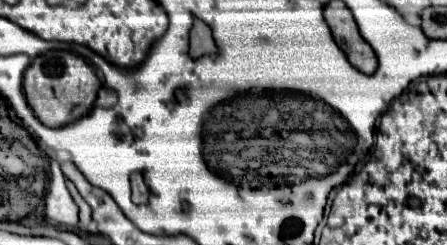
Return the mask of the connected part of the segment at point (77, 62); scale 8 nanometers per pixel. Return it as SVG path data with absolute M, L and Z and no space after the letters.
M52 50L38 56L28 66L28 70L24 72L22 86L28 98L28 104L32 106L36 116L44 120L46 126L60 128L64 124L72 124L74 120L78 120L80 116L92 110L102 82L96 76L94 66L88 64L82 56L68 50Z

